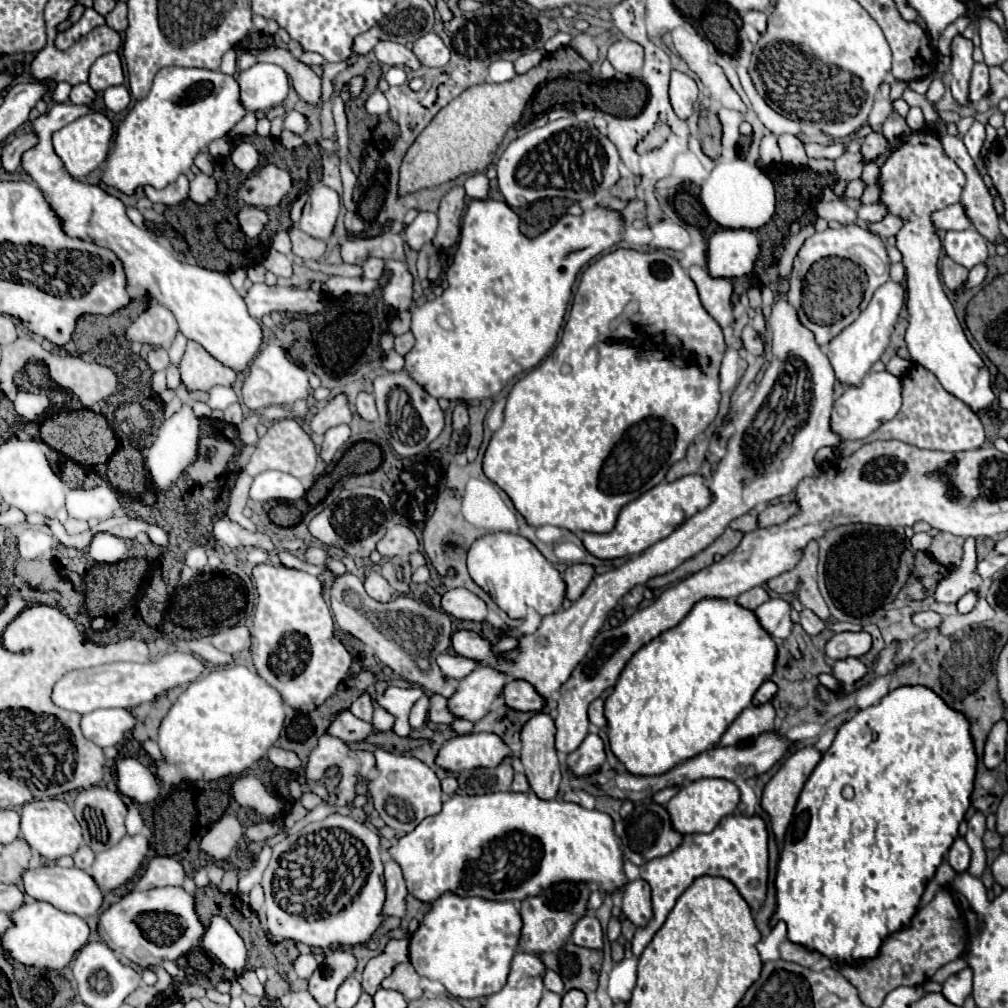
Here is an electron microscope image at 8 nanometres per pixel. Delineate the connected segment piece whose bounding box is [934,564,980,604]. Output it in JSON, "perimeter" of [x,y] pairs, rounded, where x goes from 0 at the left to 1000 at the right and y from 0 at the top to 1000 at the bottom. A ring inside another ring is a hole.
{"perimeter":[[[954,560],[952,563],[948,563],[942,571],[938,571],[931,583],[927,593],[931,597],[950,597],[958,587],[966,585],[972,581],[972,573],[966,567],[966,560]]]}

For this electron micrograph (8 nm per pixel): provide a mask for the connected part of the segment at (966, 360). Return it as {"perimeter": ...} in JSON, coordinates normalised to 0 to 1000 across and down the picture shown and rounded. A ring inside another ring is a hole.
{"perimeter":[[[921,129],[905,131],[893,143],[883,143],[875,131],[859,133],[853,143],[857,161],[869,161],[875,151],[881,151],[881,157],[877,159],[877,163],[873,163],[873,200],[883,212],[897,218],[897,224],[889,232],[889,246],[893,248],[895,262],[899,266],[899,343],[905,359],[927,369],[933,381],[942,391],[956,397],[966,409],[982,407],[988,399],[982,369],[978,367],[970,349],[958,337],[946,306],[937,292],[931,272],[935,242],[929,232],[929,224],[925,222],[925,210],[952,198],[958,175],[950,167],[950,163],[937,151],[929,133],[923,133]]]}

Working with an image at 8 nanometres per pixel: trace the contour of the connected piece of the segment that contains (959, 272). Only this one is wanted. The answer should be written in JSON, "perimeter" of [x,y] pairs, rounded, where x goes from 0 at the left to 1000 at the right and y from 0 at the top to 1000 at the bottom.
{"perimeter":[[[937,254],[935,256],[935,264],[933,264],[933,272],[935,272],[935,278],[937,282],[942,286],[942,288],[948,288],[950,284],[956,282],[956,278],[960,276],[960,266],[948,262],[944,256]]]}

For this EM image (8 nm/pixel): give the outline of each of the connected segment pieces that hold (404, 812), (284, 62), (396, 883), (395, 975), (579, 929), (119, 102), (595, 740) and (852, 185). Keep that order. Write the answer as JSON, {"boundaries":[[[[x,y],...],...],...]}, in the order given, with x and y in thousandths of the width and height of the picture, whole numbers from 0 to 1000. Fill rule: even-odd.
{"boundaries":[[[[373,744],[373,762],[375,770],[365,776],[365,790],[377,812],[391,821],[395,827],[403,827],[411,823],[423,810],[435,808],[438,800],[438,784],[437,774],[429,762],[409,750]]],[[[268,48],[264,54],[264,62],[276,63],[284,69],[284,73],[290,79],[292,89],[298,93],[298,97],[306,103],[317,103],[317,83],[319,77],[302,62],[298,62],[286,48]]],[[[389,853],[381,855],[381,871],[383,871],[383,895],[381,895],[381,911],[403,907],[403,877],[397,865],[397,859]]],[[[407,954],[395,956],[395,958],[391,960],[391,964],[379,972],[379,980],[395,982],[397,986],[401,986],[403,992],[413,992],[413,990],[419,988],[417,968],[413,966],[413,962],[409,960]]],[[[577,909],[573,915],[571,915],[571,921],[567,923],[567,935],[573,937],[573,938],[579,938],[579,940],[589,940],[589,942],[595,942],[597,940],[597,921],[595,921],[595,915],[591,909]]],[[[111,85],[111,87],[103,89],[105,107],[109,107],[113,111],[119,111],[127,105],[127,101],[129,101],[129,93],[127,93],[125,85]]],[[[583,728],[579,736],[562,750],[562,762],[569,770],[587,770],[587,766],[593,766],[601,756],[599,748],[599,736],[593,728]]],[[[843,179],[841,185],[839,185],[839,188],[837,188],[837,194],[839,194],[841,198],[851,198],[851,196],[855,194],[855,190],[857,190],[855,179]]]]}

